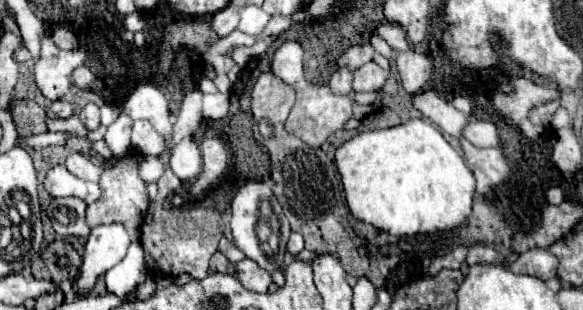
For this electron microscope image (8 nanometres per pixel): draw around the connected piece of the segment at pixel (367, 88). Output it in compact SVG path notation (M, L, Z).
M368 62L354 72L352 88L354 92L374 92L386 82L386 70L382 70L376 62Z

